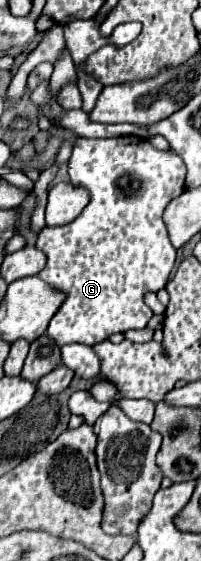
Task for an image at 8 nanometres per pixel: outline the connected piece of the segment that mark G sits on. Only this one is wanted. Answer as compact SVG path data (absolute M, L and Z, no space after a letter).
M138 136L90 140L78 138L68 160L74 186L90 190L90 204L70 224L44 228L36 248L46 252L48 264L38 274L50 286L68 294L48 326L56 344L100 344L112 334L138 330L148 324L152 310L144 304L146 292L166 286L176 260L162 212L184 188L184 162L170 150L156 150Z

